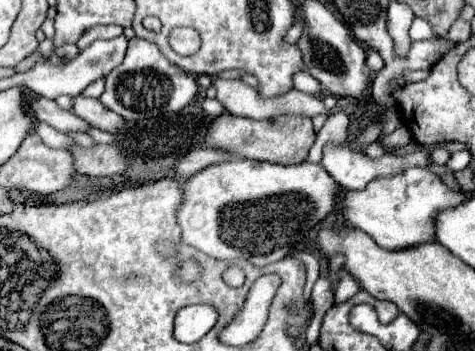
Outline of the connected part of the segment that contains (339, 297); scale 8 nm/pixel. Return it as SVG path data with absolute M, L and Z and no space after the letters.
M341 268L342 276L339 280L336 290L334 292L334 303L340 304L352 298L357 292L361 290L360 285L354 278Z

